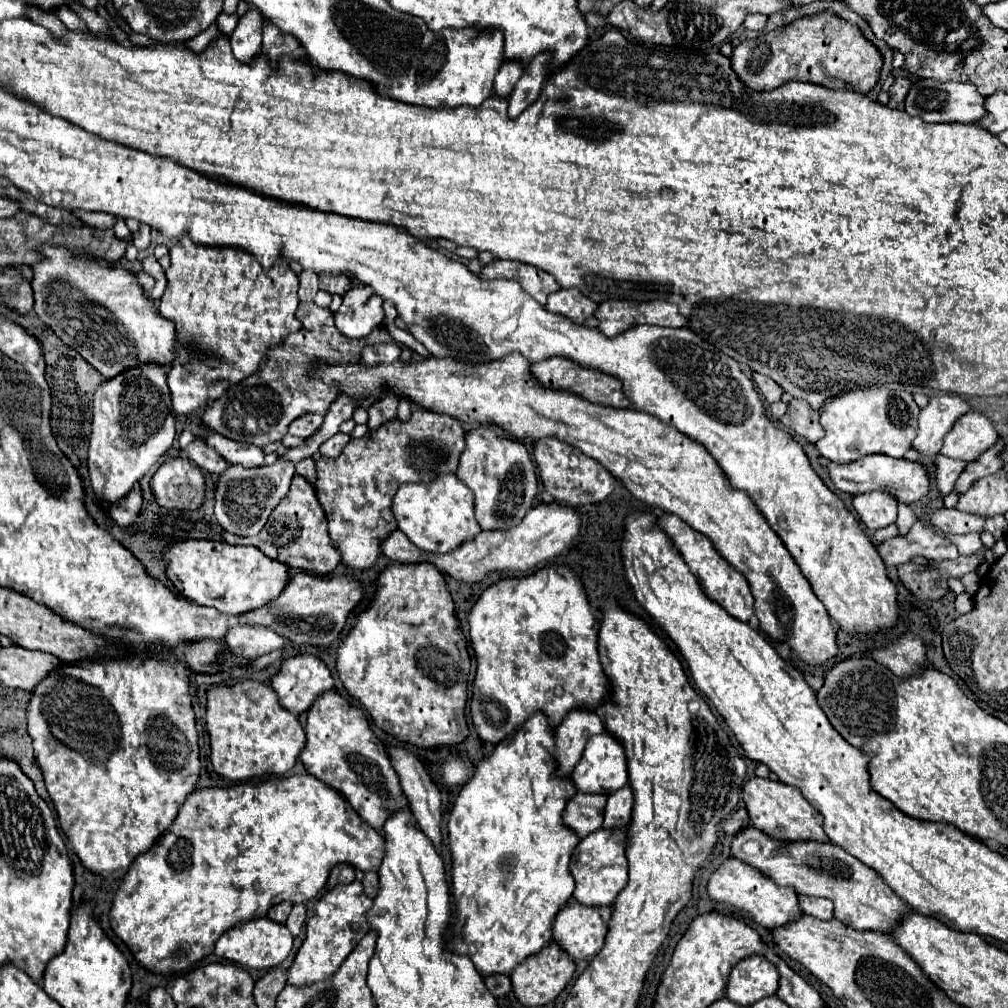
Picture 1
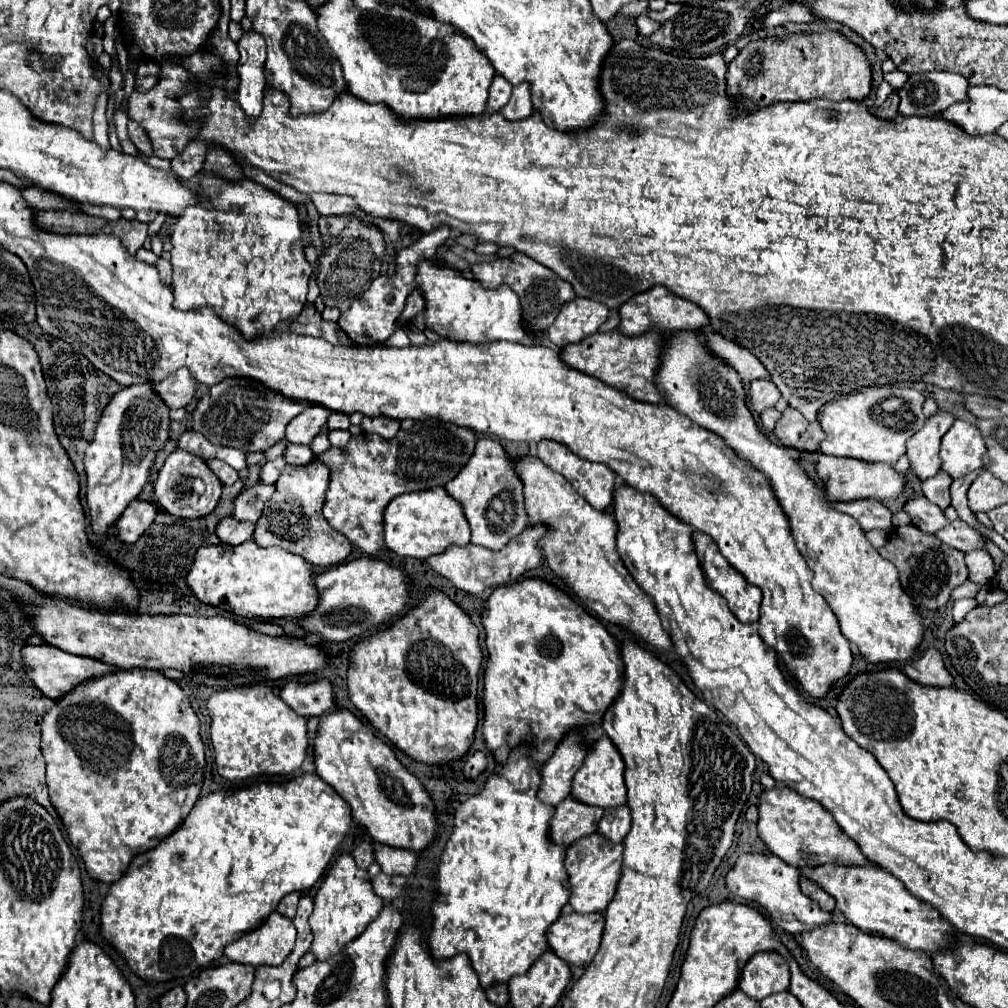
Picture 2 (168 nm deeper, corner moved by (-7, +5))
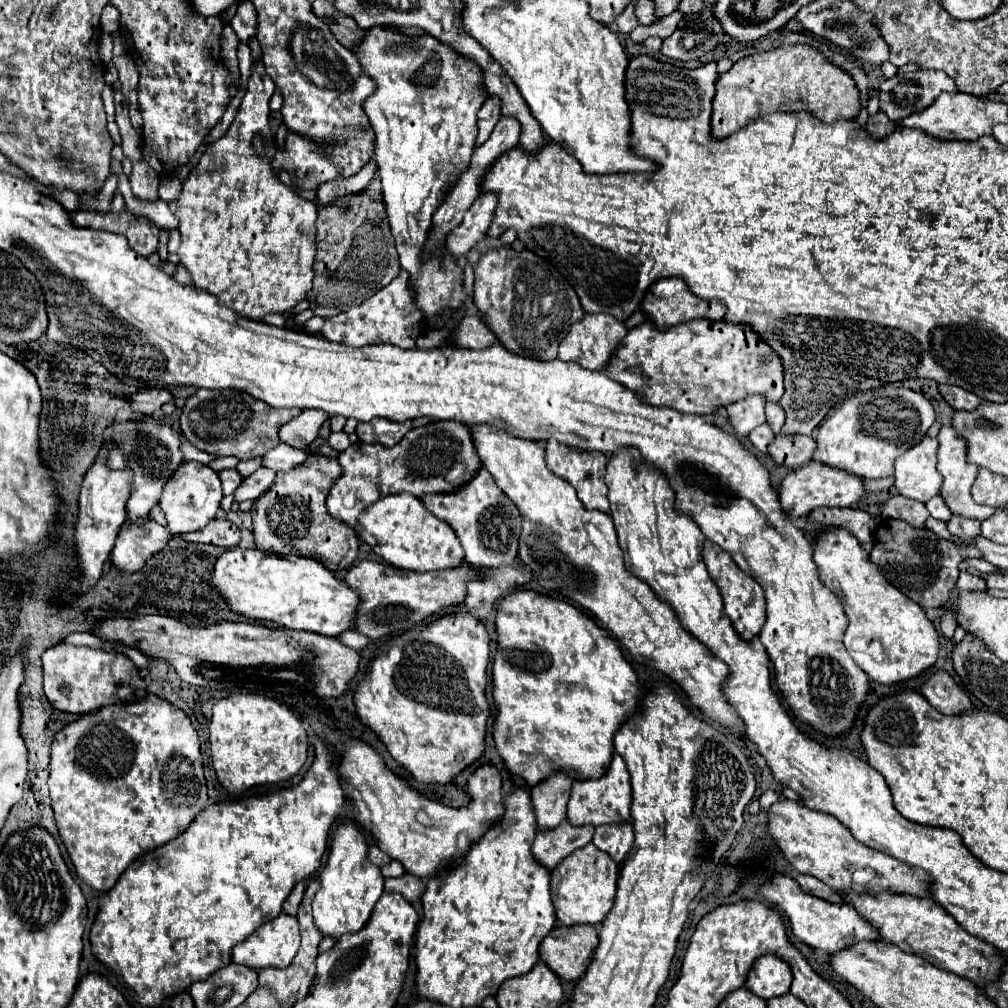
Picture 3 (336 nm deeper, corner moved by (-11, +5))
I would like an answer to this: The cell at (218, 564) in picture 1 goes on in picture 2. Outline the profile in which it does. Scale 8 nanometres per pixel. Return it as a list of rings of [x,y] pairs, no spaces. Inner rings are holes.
[[[250,539],[240,545],[220,543],[200,547],[186,575],[186,583],[202,603],[232,611],[246,619],[300,619],[310,613],[318,601],[312,577],[312,567],[302,561],[302,557],[278,547],[262,549]]]

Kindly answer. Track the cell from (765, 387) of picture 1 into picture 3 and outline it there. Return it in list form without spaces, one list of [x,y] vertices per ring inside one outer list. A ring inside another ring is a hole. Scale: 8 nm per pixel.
[[[758,395],[746,397],[742,401],[736,401],[734,405],[728,405],[726,415],[728,415],[734,431],[738,435],[748,435],[752,429],[762,425],[766,421],[764,405],[766,405],[766,401],[762,401],[762,397],[758,397]]]

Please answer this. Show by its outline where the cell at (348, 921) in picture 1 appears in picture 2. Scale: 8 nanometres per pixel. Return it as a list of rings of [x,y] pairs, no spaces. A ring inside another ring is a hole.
[[[342,855],[326,873],[316,897],[314,897],[314,913],[310,915],[312,927],[312,947],[310,951],[316,955],[316,961],[326,961],[332,955],[338,955],[350,941],[354,941],[366,925],[370,925],[384,907],[384,899],[372,891],[370,875],[364,869],[358,869],[352,855]]]

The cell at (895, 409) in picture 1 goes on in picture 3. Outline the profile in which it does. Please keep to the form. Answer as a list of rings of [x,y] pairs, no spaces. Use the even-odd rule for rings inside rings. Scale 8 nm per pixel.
[[[878,387],[858,393],[834,409],[814,431],[814,461],[842,469],[864,479],[882,479],[894,475],[898,455],[918,445],[934,423],[934,409],[922,393],[904,387]]]

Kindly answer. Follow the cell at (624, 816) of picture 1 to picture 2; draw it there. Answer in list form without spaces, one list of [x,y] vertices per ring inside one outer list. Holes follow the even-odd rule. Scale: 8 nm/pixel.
[[[628,805],[610,807],[604,811],[602,821],[598,823],[598,833],[602,833],[604,837],[608,837],[614,843],[622,843],[630,831],[630,823],[632,823],[632,817],[630,817]]]

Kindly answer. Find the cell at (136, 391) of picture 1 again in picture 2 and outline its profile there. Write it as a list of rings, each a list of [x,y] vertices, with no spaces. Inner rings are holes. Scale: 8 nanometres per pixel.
[[[140,383],[120,389],[102,411],[94,441],[88,445],[84,465],[88,473],[86,501],[90,509],[92,529],[106,533],[128,503],[138,497],[148,481],[156,453],[170,441],[170,407],[154,391],[152,383]]]

